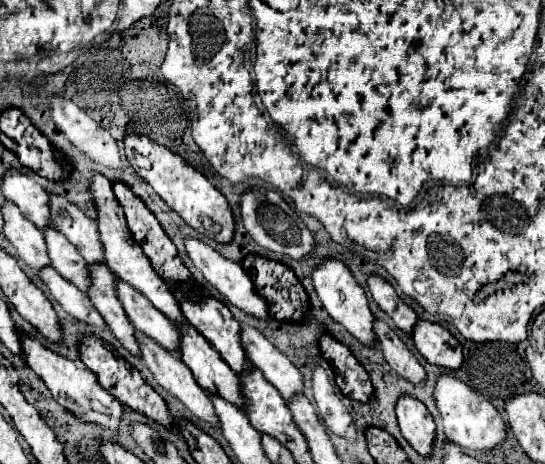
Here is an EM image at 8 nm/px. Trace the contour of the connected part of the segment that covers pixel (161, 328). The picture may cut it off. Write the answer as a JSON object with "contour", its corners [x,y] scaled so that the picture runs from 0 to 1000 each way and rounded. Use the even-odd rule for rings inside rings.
{"contour":[[[213,599],[213,634],[217,634],[217,647],[228,672],[235,677],[235,690],[246,698],[246,707],[253,707],[257,716],[286,733],[294,746],[319,754],[319,759],[327,754],[323,703],[301,677],[294,677],[294,668],[286,668],[279,651],[264,642],[264,634],[246,625],[235,608],[220,599]]]}

